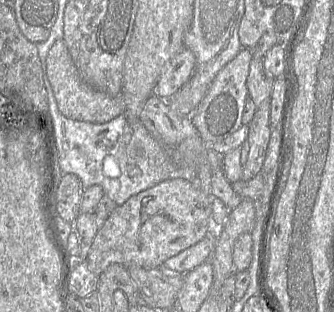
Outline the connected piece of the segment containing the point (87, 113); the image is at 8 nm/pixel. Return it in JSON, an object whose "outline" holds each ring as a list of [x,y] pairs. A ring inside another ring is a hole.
{"outline":[[[59,39],[52,45],[47,55],[46,65],[59,110],[65,117],[77,121],[103,124],[125,112],[125,101],[122,93],[110,96],[93,88],[83,80],[64,39]]]}

